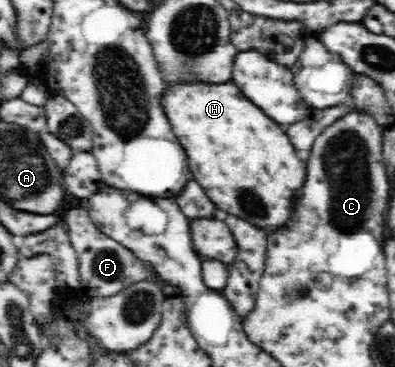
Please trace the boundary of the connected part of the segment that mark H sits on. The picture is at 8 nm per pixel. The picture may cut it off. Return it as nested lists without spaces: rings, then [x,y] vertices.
[[[229,80],[224,83],[175,82],[164,91],[160,105],[167,114],[173,133],[186,152],[188,168],[193,173],[193,180],[200,185],[205,196],[213,202],[217,210],[226,216],[235,215],[245,219],[255,227],[267,227],[267,232],[275,227],[283,227],[291,219],[291,195],[303,187],[303,161],[297,157],[295,147],[291,145],[285,127],[281,129],[273,119],[263,115],[247,96],[242,95],[239,87]]]

